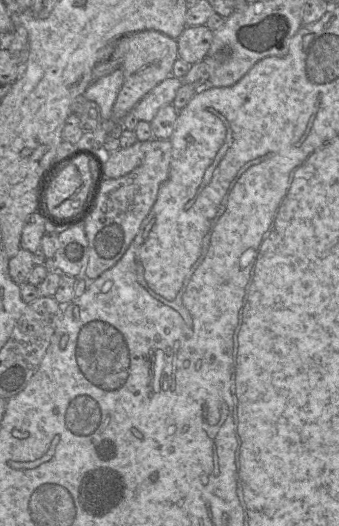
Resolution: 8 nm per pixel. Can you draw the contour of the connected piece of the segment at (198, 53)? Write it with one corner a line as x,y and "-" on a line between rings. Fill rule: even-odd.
206,24
187,26
177,39
179,58
189,65
202,61
211,47
213,35

